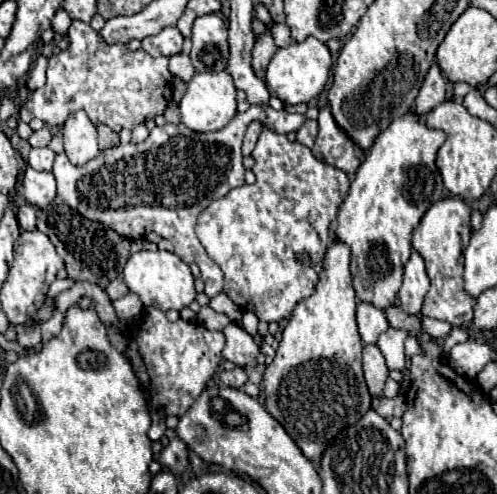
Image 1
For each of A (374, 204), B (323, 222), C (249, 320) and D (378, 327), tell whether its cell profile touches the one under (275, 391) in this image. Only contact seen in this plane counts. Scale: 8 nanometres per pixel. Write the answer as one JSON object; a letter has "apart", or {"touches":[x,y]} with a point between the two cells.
{"A":{"touches":[349,265]},"B":{"touches":[316,283]},"C":"apart","D":{"touches":[357,324]}}

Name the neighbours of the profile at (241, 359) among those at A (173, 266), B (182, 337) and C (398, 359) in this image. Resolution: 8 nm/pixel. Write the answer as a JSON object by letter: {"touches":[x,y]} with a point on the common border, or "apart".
{"A":"apart","B":{"touches":[223,346]},"C":"apart"}

